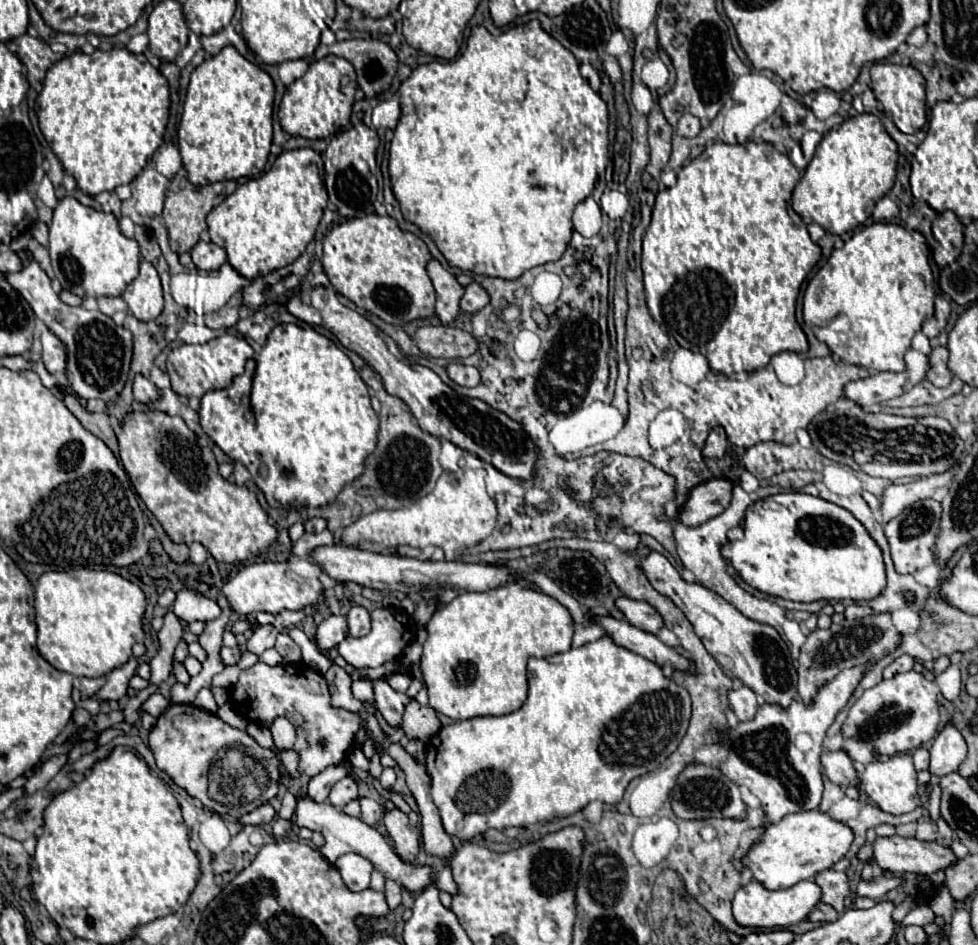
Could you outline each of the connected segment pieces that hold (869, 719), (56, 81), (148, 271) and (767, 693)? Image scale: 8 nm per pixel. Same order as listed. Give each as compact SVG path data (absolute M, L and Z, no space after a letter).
M915 670L897 674L897 678L883 680L877 686L865 690L863 696L851 706L841 726L843 752L853 762L869 764L877 756L911 752L921 744L933 740L939 726L937 694L939 686L935 682L925 680L925 676Z
M113 48L113 50L107 50L107 52L95 50L93 54L75 52L75 54L59 60L59 62L55 62L55 64L47 70L47 76L45 76L45 80L43 80L43 90L39 92L37 102L35 102L35 110L37 110L39 128L41 128L47 144L51 146L51 150L55 152L55 156L59 158L59 160L57 160L53 154L47 156L47 160L49 160L49 164L51 164L47 176L49 176L49 180L53 182L53 186L55 186L55 188L61 186L63 174L67 172L67 174L71 174L71 176L75 178L75 182L77 182L77 186L79 186L81 192L85 192L85 194L89 194L89 196L97 196L99 192L113 192L117 186L129 184L133 178L137 178L137 174L143 170L143 166L151 160L153 152L161 146L161 142L163 142L163 132L165 132L167 118L169 118L169 86L167 86L167 80L161 76L161 72L159 72L157 68L153 68L149 62L141 60L139 56L131 54L131 52L125 50L125 48L119 48L119 50Z
M141 262L139 276L123 292L123 300L127 302L131 314L141 322L155 320L163 312L161 282L157 270L149 262Z
M651 552L643 562L641 568L645 570L649 582L661 594L669 596L687 616L695 634L701 638L707 652L717 660L719 656L729 656L733 660L733 676L747 688L751 688L757 696L761 696L767 704L777 704L787 708L793 700L797 700L797 670L793 666L791 652L779 632L769 626L755 622L743 616L733 604L723 600L713 590L707 590L701 584L685 582L679 572L671 566L671 562L659 554Z

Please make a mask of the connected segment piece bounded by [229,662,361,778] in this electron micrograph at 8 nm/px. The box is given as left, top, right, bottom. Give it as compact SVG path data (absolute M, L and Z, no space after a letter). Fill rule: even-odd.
M257 662L239 674L239 682L231 688L229 698L241 716L267 728L277 716L285 716L297 728L297 740L293 748L301 756L299 774L309 778L317 776L327 766L343 762L353 748L357 730L361 728L357 714L343 708L333 708L329 704L327 680L305 664L267 666L265 662ZM303 726L309 726L309 732Z

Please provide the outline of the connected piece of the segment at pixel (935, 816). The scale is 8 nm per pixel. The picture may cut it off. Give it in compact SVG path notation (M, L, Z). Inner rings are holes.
M939 785L932 787L930 797L929 797L929 806L928 810L931 818L934 821L937 821L940 817L940 800L941 800L942 790Z

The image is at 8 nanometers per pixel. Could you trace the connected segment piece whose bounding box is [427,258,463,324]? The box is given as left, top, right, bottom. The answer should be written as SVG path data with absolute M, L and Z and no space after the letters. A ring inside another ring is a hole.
M435 258L427 262L427 274L433 280L437 292L435 312L443 324L449 324L459 316L459 298L463 296L463 286Z

